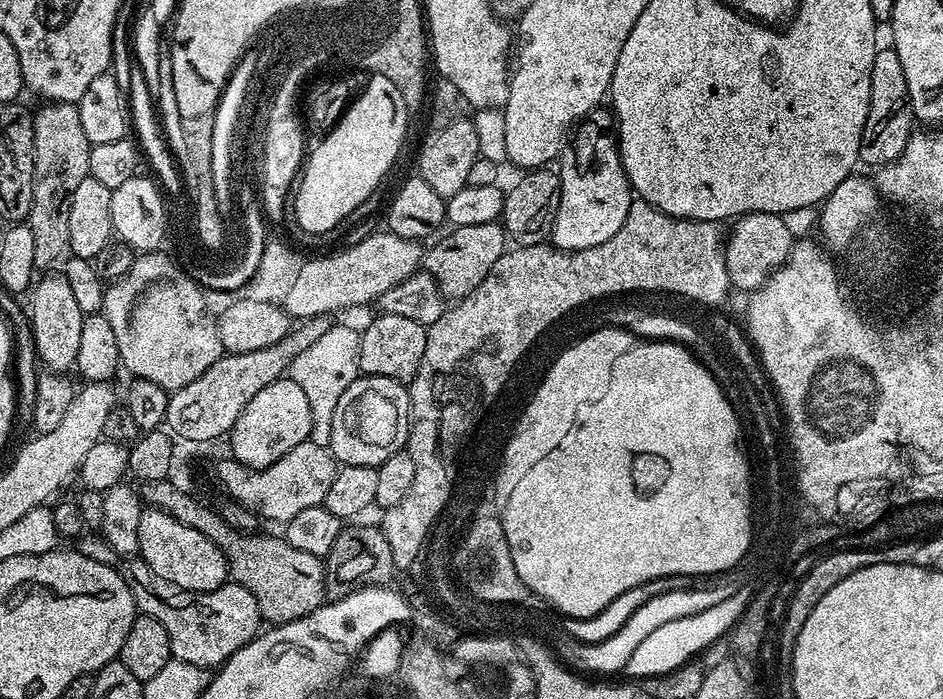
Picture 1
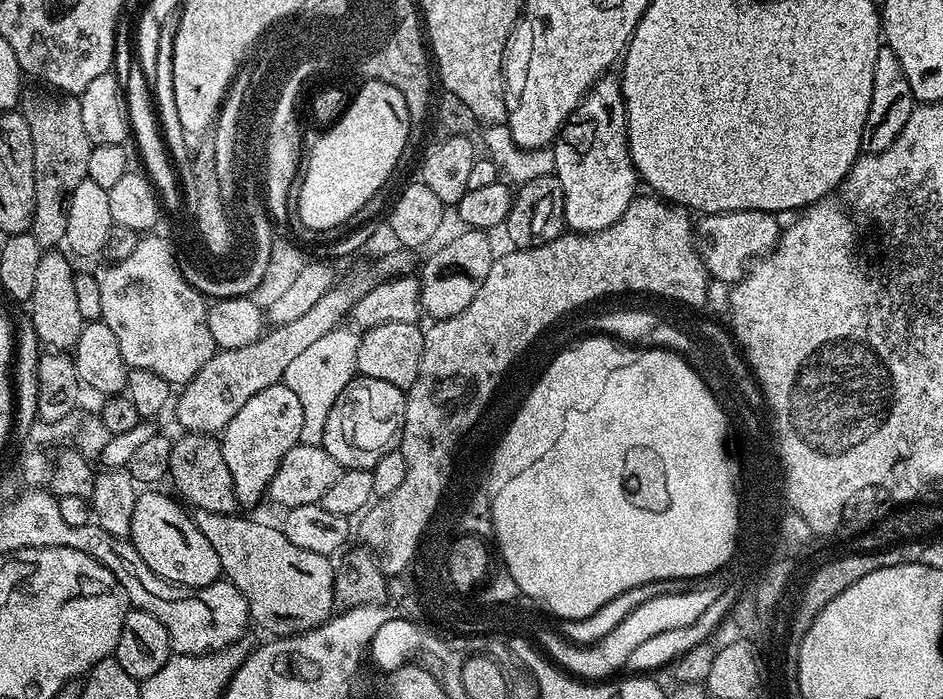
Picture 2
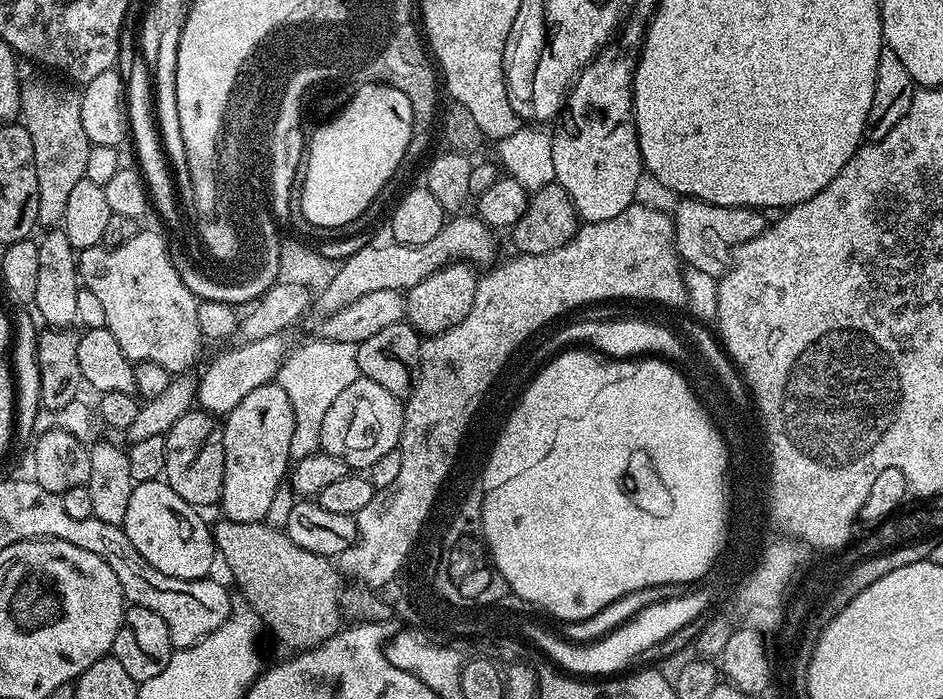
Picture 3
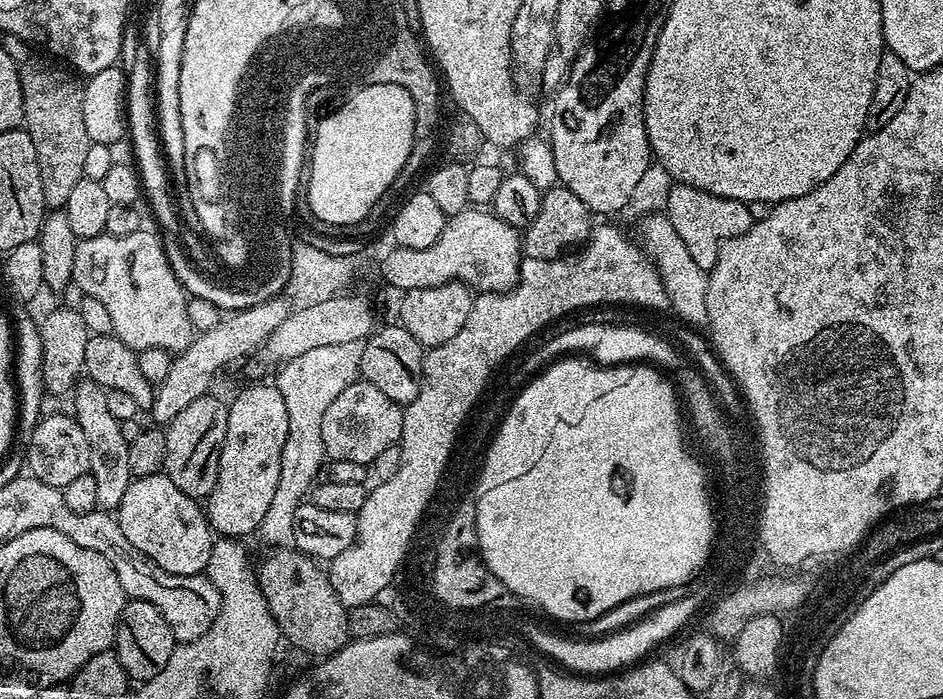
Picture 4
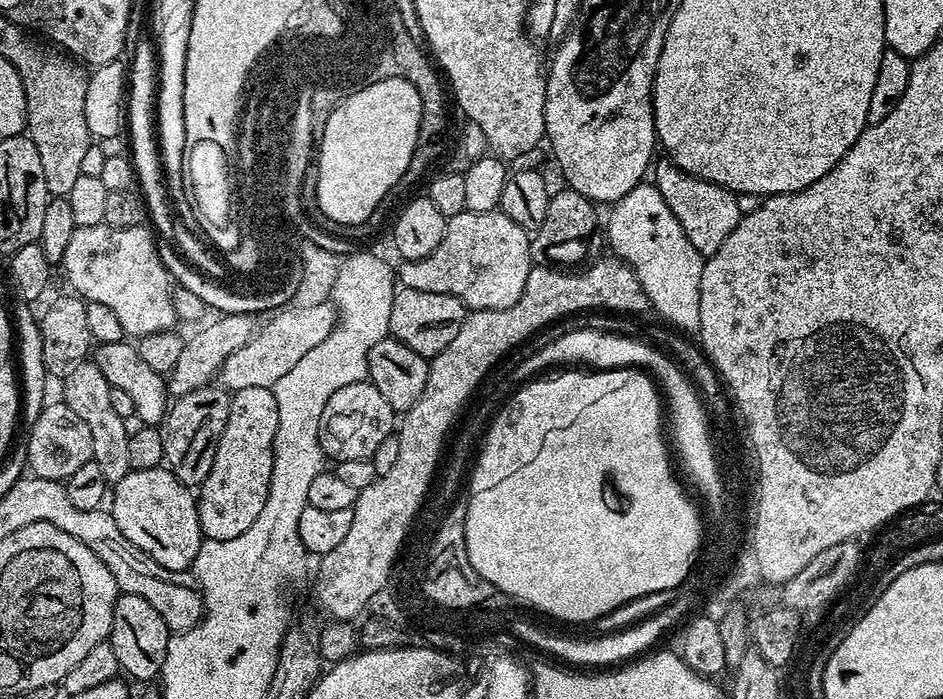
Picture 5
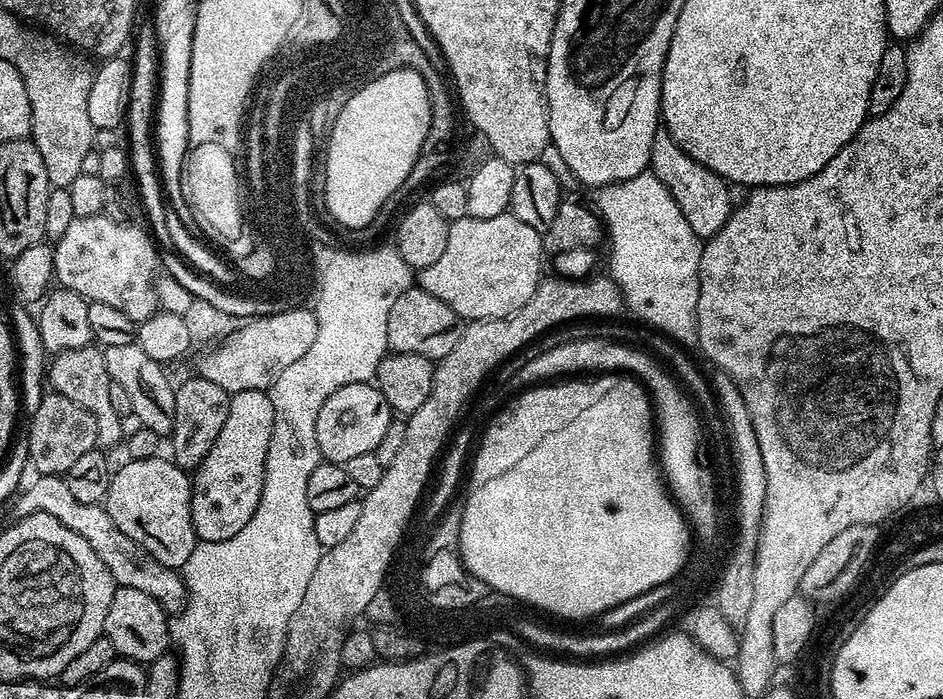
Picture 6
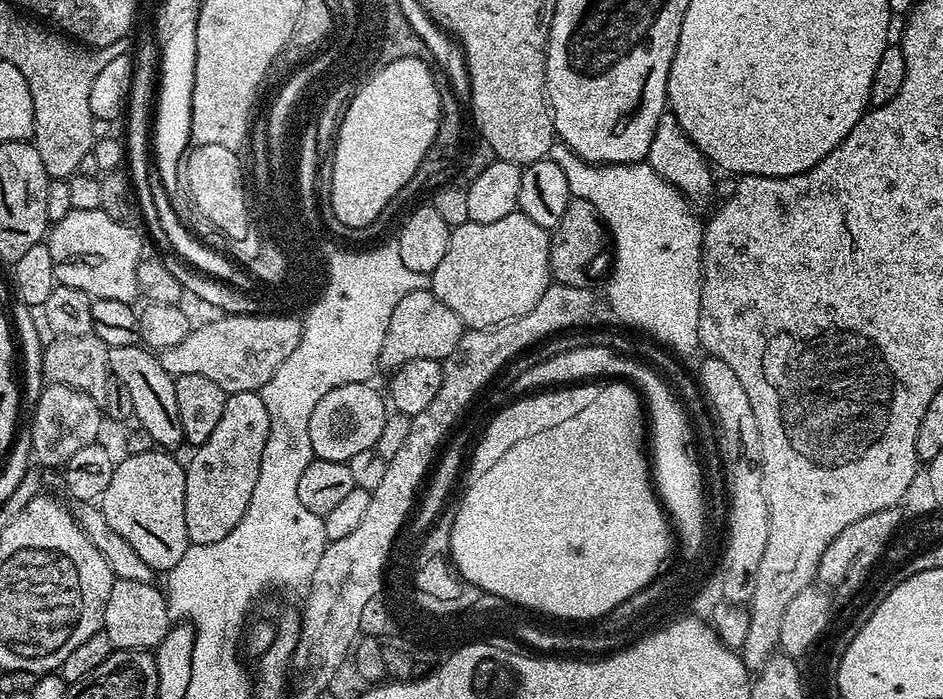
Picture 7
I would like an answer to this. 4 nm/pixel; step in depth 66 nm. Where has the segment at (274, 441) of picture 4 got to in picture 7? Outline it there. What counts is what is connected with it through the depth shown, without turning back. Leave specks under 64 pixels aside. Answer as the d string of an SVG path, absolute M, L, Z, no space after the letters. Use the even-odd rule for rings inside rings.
M233 392L223 407L222 418L210 435L186 460L186 534L189 544L222 542L246 514L258 470L262 466L262 450L270 434L270 414L259 392Z

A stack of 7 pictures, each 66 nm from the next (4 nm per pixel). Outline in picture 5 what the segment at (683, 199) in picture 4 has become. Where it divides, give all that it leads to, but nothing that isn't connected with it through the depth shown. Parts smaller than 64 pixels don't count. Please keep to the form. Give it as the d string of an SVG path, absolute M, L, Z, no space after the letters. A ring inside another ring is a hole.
M660 158L654 164L654 183L656 189L662 194L666 206L670 206L670 214L678 218L678 223L690 238L690 246L698 250L701 256L707 258L716 253L718 246L730 238L734 226L738 226L742 215L741 201L737 193L726 190L717 184L706 182L697 176L691 176L683 172L677 164L673 164L667 158Z

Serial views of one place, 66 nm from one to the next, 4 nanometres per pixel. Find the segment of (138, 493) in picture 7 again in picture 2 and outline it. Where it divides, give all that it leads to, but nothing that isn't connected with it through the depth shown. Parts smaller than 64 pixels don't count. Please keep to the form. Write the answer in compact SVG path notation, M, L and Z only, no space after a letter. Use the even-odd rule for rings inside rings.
M144 490L137 495L130 519L129 537L142 562L163 580L191 588L210 586L221 579L218 554L214 554L214 546L206 542L191 515L184 513L185 505L179 499L171 500L166 493L156 491L160 490Z

